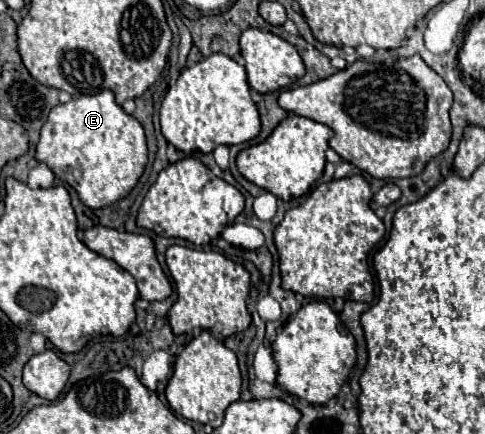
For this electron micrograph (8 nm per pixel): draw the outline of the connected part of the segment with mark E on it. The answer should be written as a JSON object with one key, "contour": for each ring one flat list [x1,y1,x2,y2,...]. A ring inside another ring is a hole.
{"contour":[[100,91,96,95,82,95,64,105,56,105,40,131,40,141,36,147,36,159,44,161,58,179,66,181,76,189,80,201,90,209,100,209,126,197,138,183,146,161,146,137,142,125,114,101,112,91]]}

